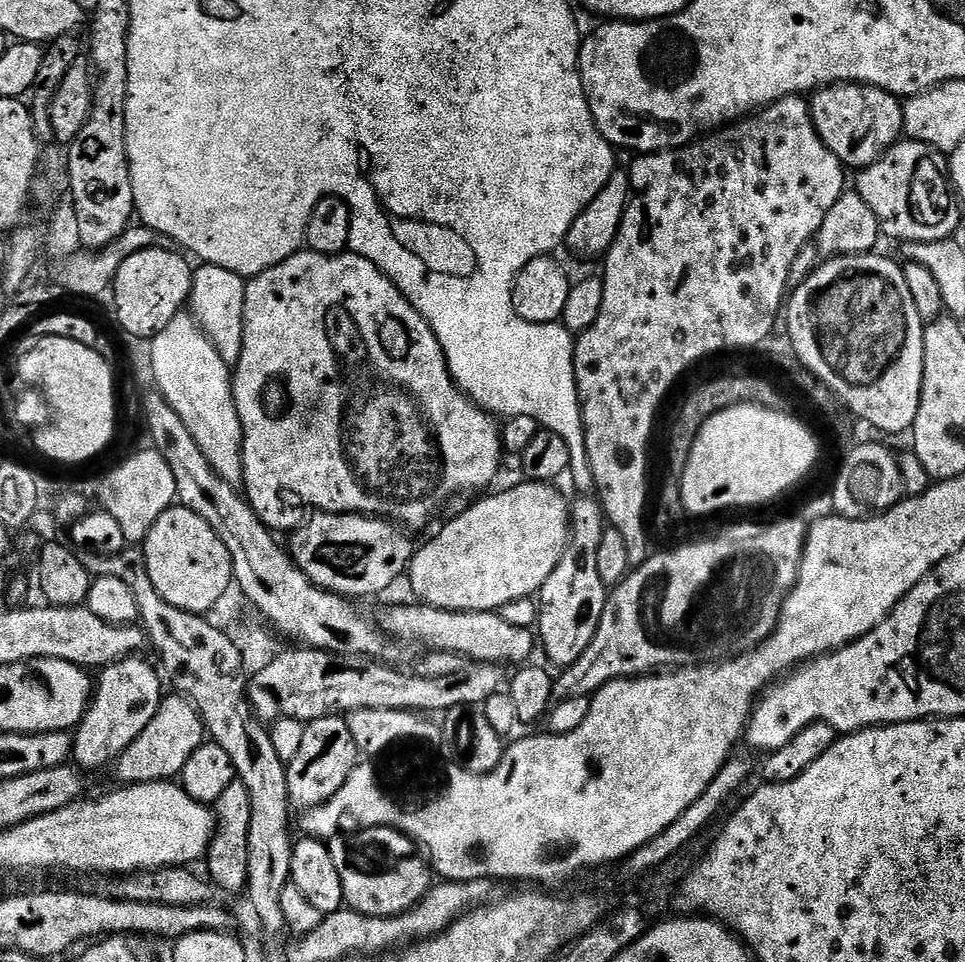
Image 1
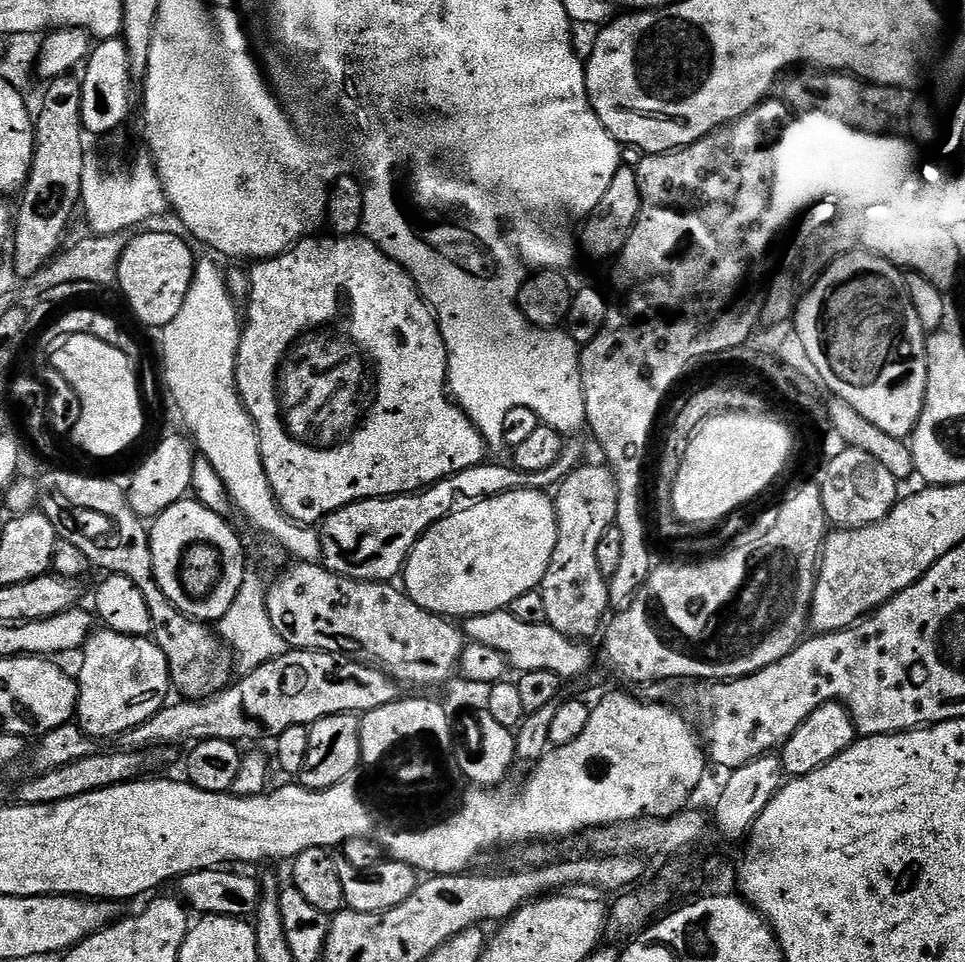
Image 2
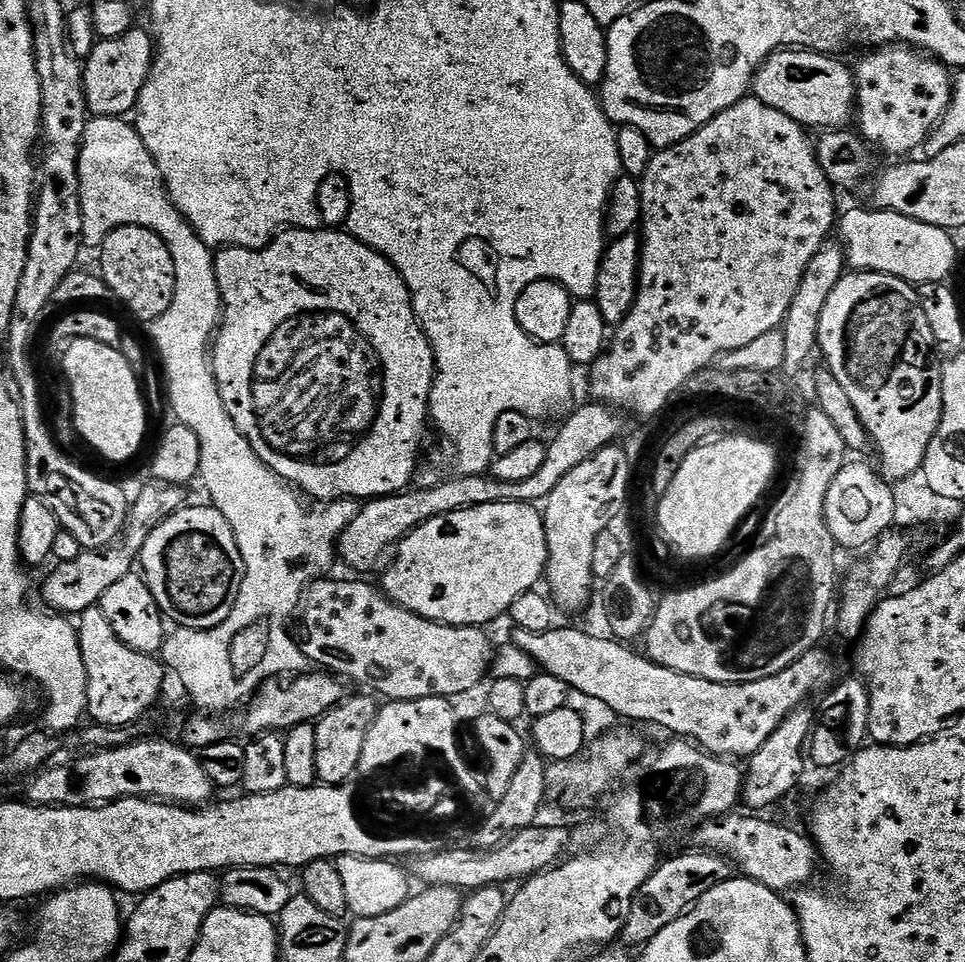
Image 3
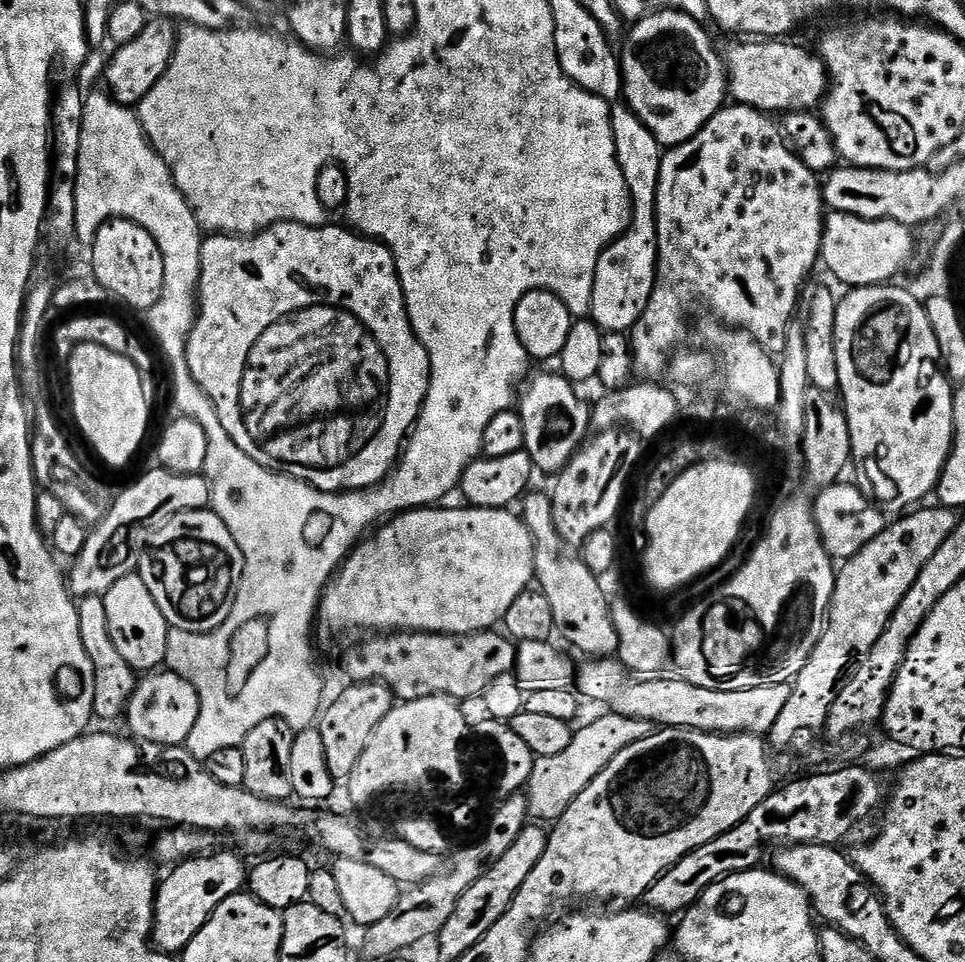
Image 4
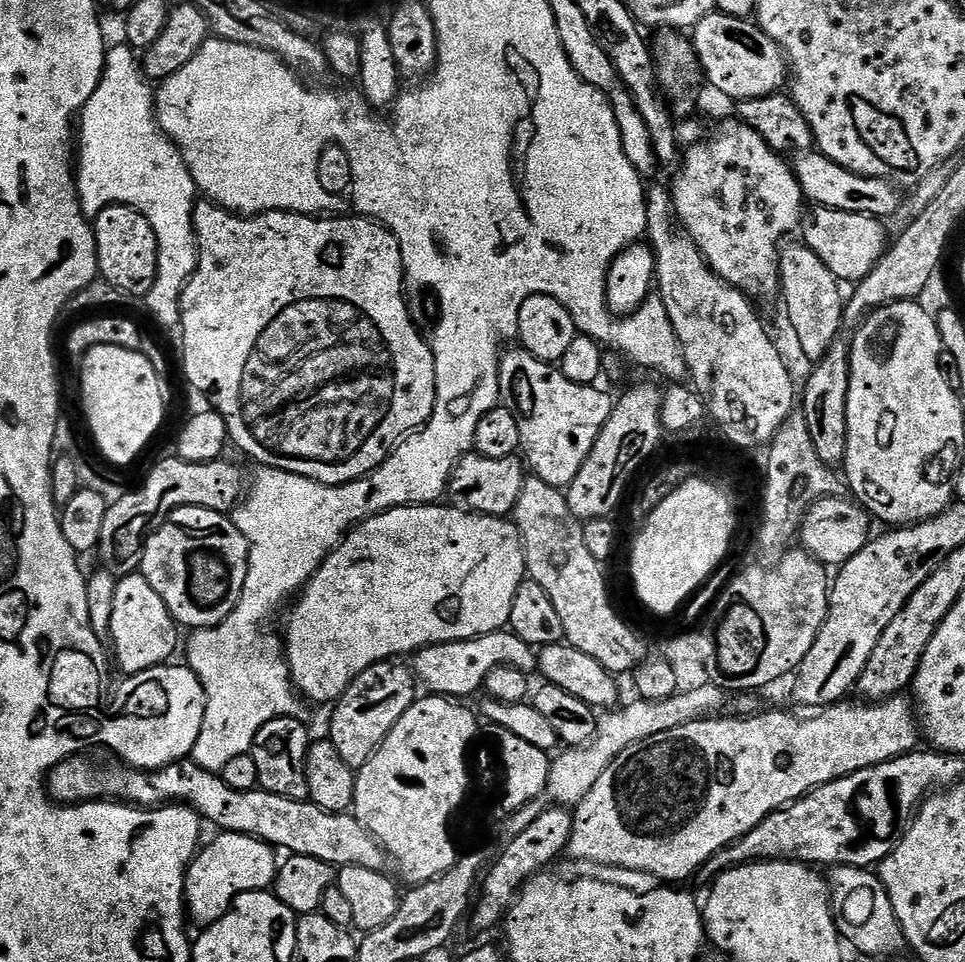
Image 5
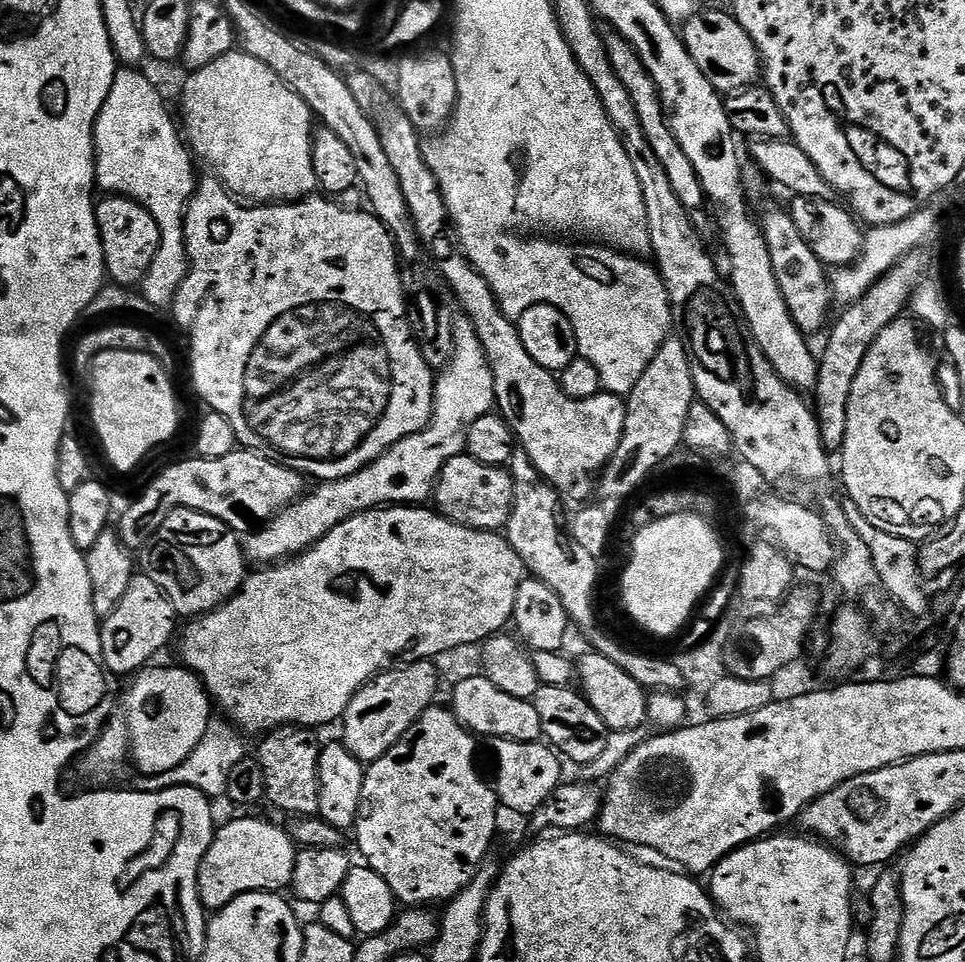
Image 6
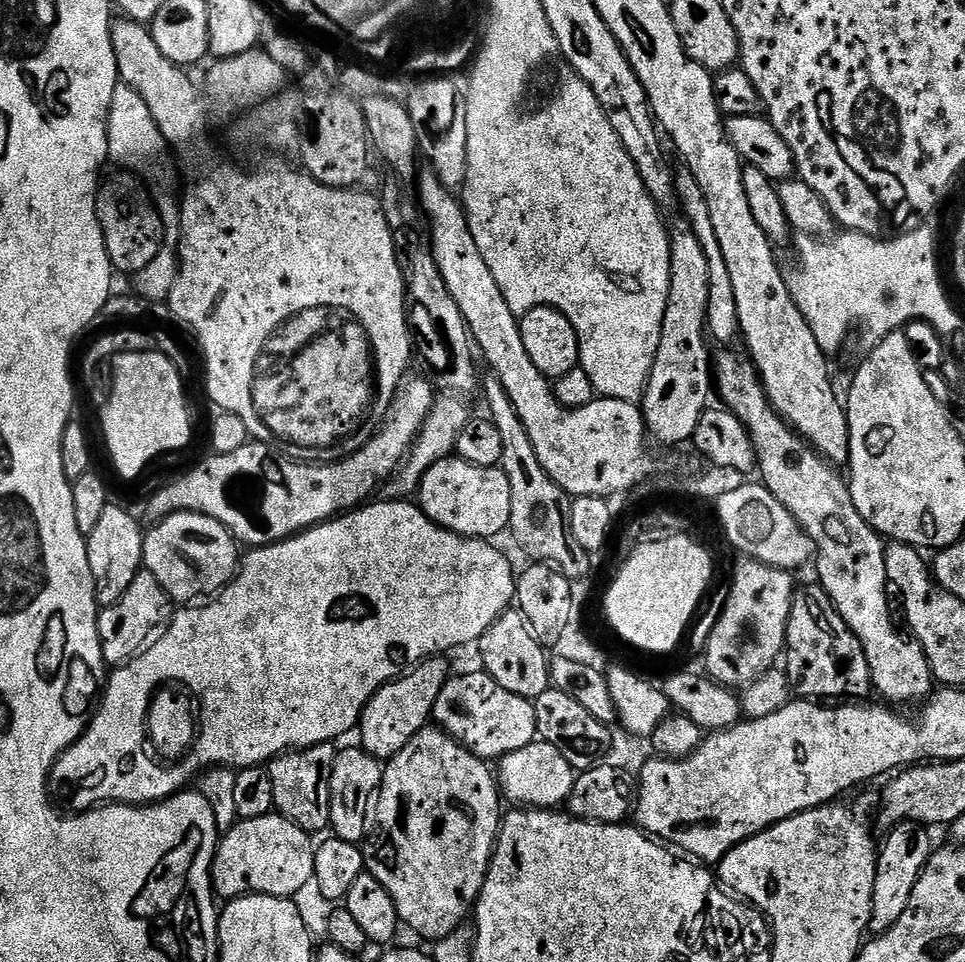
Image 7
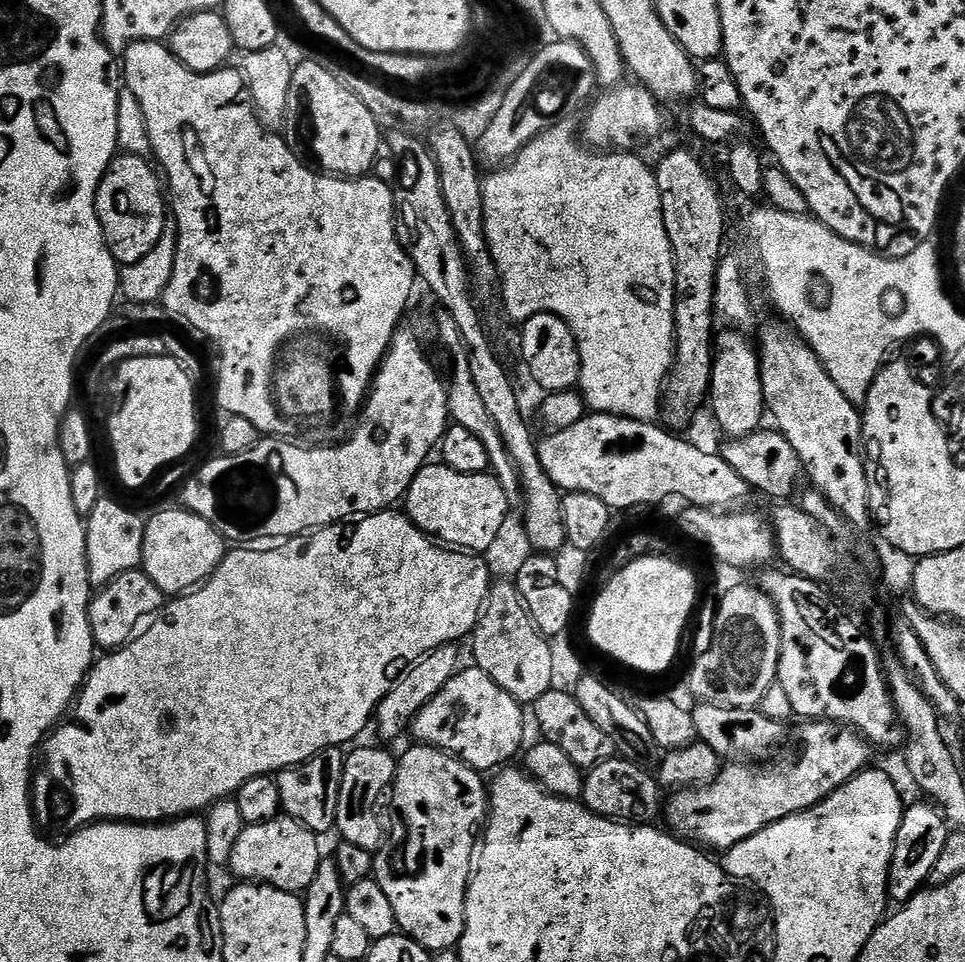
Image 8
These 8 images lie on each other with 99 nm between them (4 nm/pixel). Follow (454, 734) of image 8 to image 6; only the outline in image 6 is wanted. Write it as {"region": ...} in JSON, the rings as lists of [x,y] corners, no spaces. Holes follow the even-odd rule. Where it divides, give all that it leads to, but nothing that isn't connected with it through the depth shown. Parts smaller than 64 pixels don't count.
{"region":[[[483,674],[468,676],[456,684],[452,692],[450,711],[461,726],[477,737],[488,736],[492,740],[517,740],[527,744],[539,741],[542,737],[542,722],[538,722],[538,710],[531,700],[514,698],[506,690],[498,690]]]}

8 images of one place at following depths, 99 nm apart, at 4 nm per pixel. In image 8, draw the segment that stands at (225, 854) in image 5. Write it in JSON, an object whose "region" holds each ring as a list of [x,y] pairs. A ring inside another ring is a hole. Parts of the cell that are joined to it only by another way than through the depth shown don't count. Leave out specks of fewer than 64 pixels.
{"region":[[[283,814],[266,822],[245,824],[242,834],[238,834],[238,842],[234,842],[227,867],[232,868],[237,881],[263,882],[283,892],[303,894],[308,891],[310,882],[314,882],[322,859],[316,840],[319,840],[317,833]]]}

